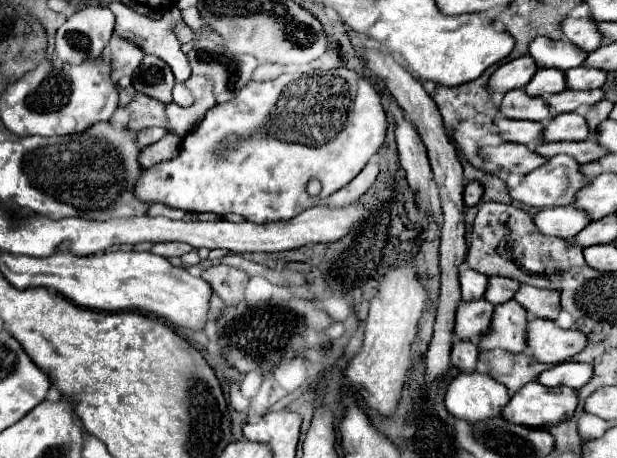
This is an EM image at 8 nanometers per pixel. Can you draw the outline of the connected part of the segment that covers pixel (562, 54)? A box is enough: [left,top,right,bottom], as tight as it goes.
[528,37,586,71]

